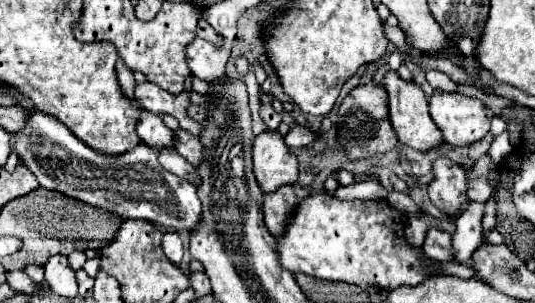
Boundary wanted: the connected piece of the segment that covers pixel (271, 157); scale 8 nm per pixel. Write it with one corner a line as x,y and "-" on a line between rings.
277,131
261,133
253,143
253,173
263,193
299,181
297,159

